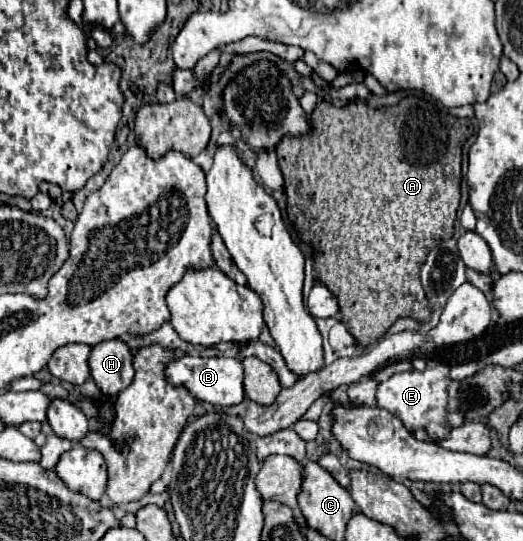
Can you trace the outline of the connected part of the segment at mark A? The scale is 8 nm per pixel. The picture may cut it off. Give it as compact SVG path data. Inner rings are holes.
M410 95L410 97L404 97L398 105L384 107L384 109L372 109L362 101L350 101L346 107L334 107L328 101L320 101L316 105L310 121L312 121L312 131L308 135L302 135L302 137L284 137L276 147L276 155L278 155L278 167L284 175L284 191L288 197L288 207L286 207L288 219L292 221L292 225L298 233L298 239L302 243L308 243L314 249L316 279L320 283L324 283L334 293L334 297L338 299L340 313L342 313L342 323L348 327L354 341L362 347L374 345L380 337L384 337L384 333L392 327L392 323L396 319L412 317L420 323L428 323L430 321L430 307L428 307L424 289L420 285L420 267L426 261L426 255L440 241L452 237L452 233L454 233L454 219L456 219L456 211L460 205L462 145L472 135L470 119L452 117L448 113L448 109L436 99Z

